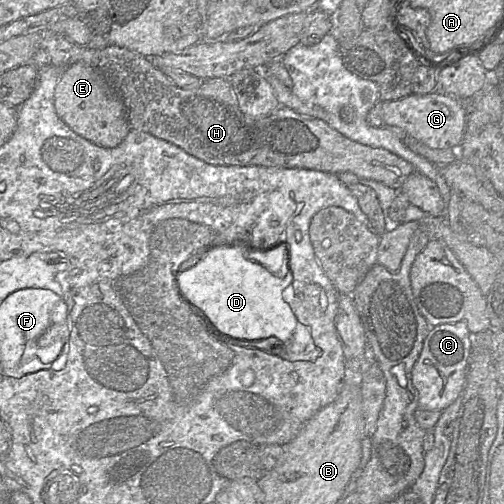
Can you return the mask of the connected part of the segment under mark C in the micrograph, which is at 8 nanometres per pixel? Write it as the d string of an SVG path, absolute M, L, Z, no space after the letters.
M464 322L441 324L430 328L412 369L412 383L418 392L419 410L442 412L461 395L466 381L473 337Z

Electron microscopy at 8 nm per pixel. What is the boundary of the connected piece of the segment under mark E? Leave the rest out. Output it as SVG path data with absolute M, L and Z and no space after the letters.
M84 62L67 67L55 88L54 107L58 117L75 133L104 148L117 147L131 131L123 101Z

